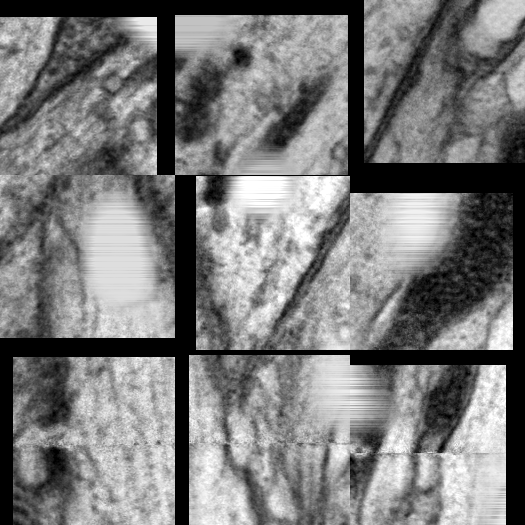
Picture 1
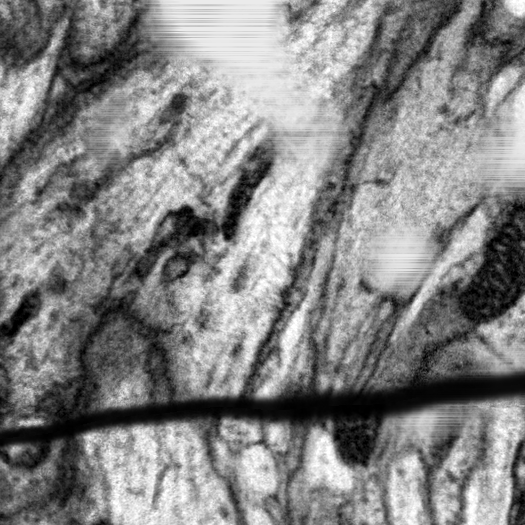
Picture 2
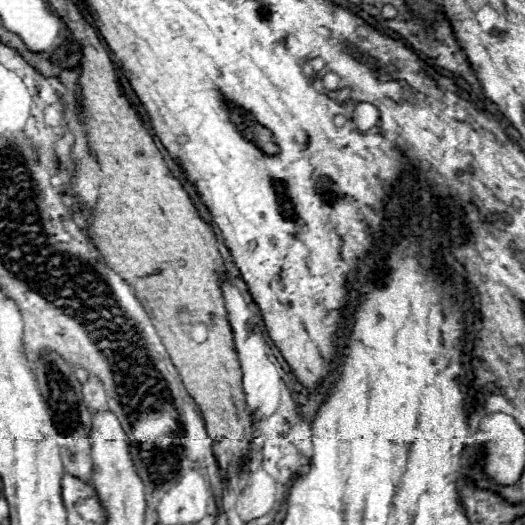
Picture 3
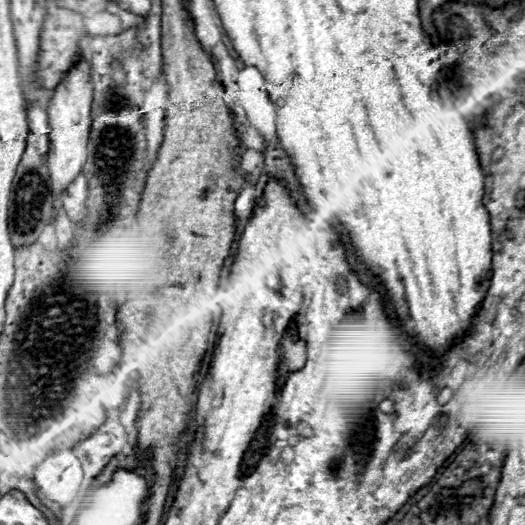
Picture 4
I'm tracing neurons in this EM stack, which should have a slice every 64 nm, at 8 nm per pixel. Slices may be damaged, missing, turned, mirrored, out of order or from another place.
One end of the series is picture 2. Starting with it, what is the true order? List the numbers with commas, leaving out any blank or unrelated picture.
2, 3, 1, 4

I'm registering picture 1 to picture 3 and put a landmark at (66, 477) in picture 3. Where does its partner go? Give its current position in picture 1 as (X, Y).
(438, 491)

